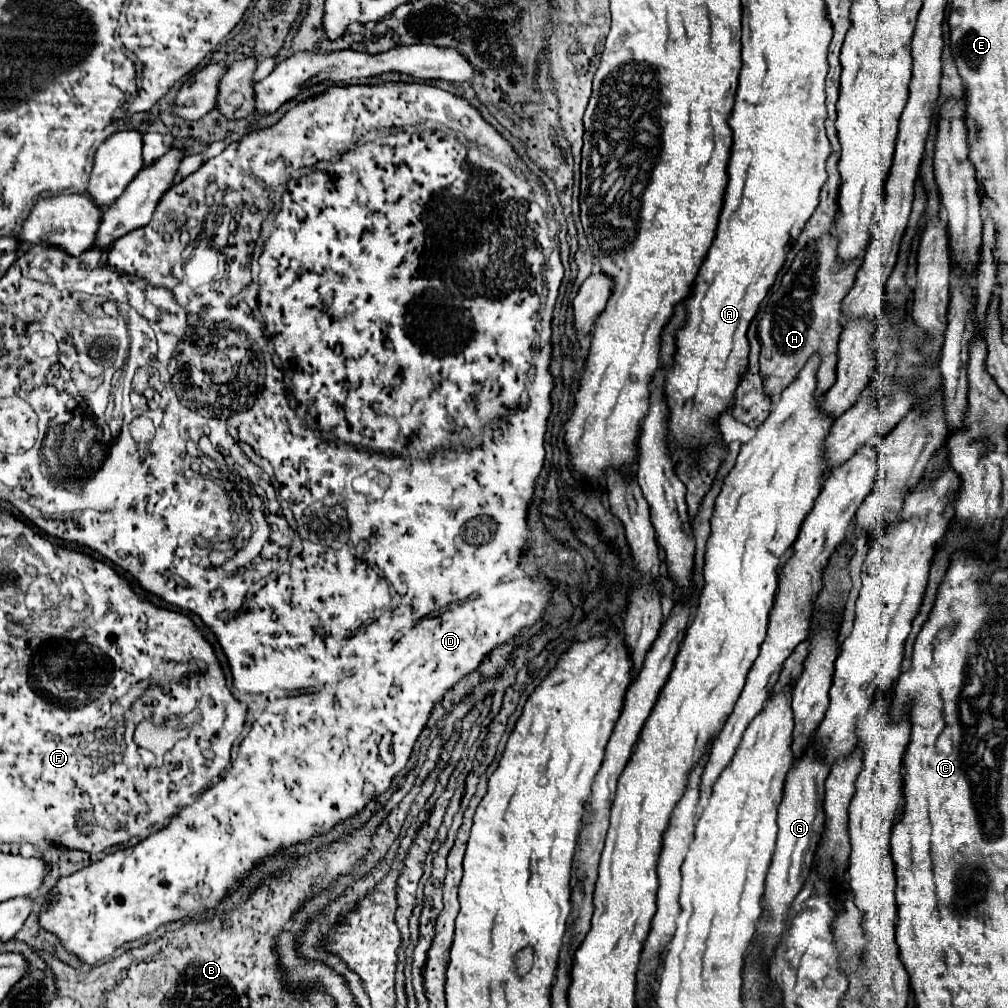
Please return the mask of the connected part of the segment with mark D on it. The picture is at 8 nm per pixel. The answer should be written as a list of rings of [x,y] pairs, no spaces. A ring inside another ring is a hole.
[[[534,574],[534,576],[524,576],[524,578],[516,578],[508,584],[502,584],[496,588],[496,584],[476,594],[472,594],[476,598],[472,600],[466,600],[454,608],[448,608],[446,612],[434,616],[434,618],[426,618],[422,620],[418,626],[414,626],[406,636],[402,636],[394,648],[388,652],[388,656],[384,660],[378,660],[372,668],[364,670],[364,672],[358,672],[358,674],[352,674],[344,680],[340,680],[338,684],[330,686],[330,688],[324,688],[324,690],[318,690],[314,694],[298,694],[298,696],[286,696],[286,698],[278,698],[274,700],[272,704],[266,706],[266,710],[262,712],[262,716],[252,724],[252,730],[248,732],[248,736],[240,742],[240,748],[238,748],[238,756],[236,760],[232,762],[230,770],[224,774],[224,778],[214,784],[212,788],[208,788],[198,800],[194,800],[194,804],[188,804],[186,808],[182,808],[182,812],[178,812],[166,828],[158,830],[158,832],[152,832],[148,838],[144,838],[142,842],[138,842],[136,846],[132,848],[126,848],[126,850],[118,850],[118,852],[112,852],[108,856],[104,856],[104,860],[96,860],[92,862],[90,866],[82,868],[82,870],[76,870],[68,876],[62,876],[54,890],[50,890],[52,894],[52,904],[42,910],[38,914],[38,924],[42,930],[46,932],[52,932],[54,936],[58,936],[62,948],[70,954],[74,954],[82,964],[90,964],[94,966],[96,962],[108,958],[114,954],[116,948],[120,948],[124,942],[132,942],[132,940],[140,940],[144,938],[146,934],[150,932],[156,932],[160,924],[166,924],[166,922],[174,922],[174,920],[182,920],[182,918],[192,918],[192,916],[198,916],[200,912],[204,910],[210,910],[210,908],[216,908],[216,904],[220,900],[226,898],[226,892],[228,890],[234,890],[238,888],[240,880],[244,878],[244,874],[248,874],[254,864],[266,856],[270,856],[272,852],[280,850],[280,848],[292,848],[294,844],[302,842],[302,840],[308,840],[310,836],[316,836],[316,834],[322,834],[322,832],[328,832],[332,830],[338,822],[358,814],[366,802],[370,802],[372,798],[376,798],[378,794],[386,792],[392,778],[406,766],[408,758],[410,758],[410,752],[412,752],[412,746],[416,742],[416,738],[420,736],[420,732],[424,730],[426,726],[426,720],[430,716],[430,710],[432,706],[444,696],[444,692],[456,684],[462,676],[470,674],[472,670],[476,670],[476,666],[482,662],[482,658],[486,654],[490,654],[498,644],[510,640],[512,636],[516,636],[522,628],[528,628],[532,624],[536,624],[538,620],[542,620],[544,612],[546,612],[546,604],[552,596],[552,582],[544,576],[544,574]],[[384,732],[392,732],[392,756],[394,756],[394,762],[390,766],[382,764],[380,758],[378,758],[378,742],[382,738]]]

